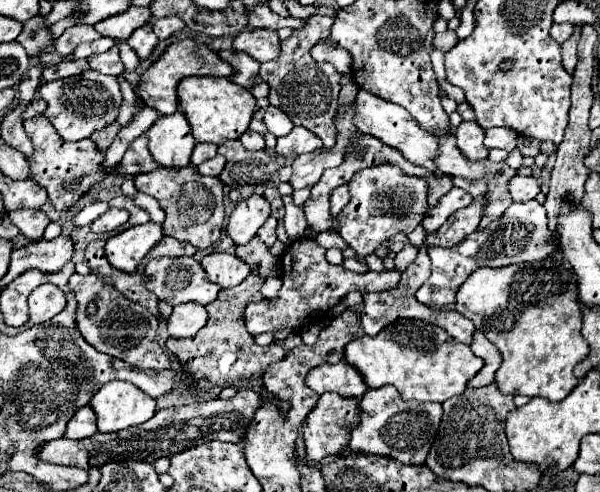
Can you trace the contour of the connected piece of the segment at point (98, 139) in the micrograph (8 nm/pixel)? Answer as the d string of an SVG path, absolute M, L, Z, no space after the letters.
M114 121L114 123L110 123L108 127L104 127L102 131L96 131L96 133L92 135L92 141L94 141L96 145L100 145L100 151L106 151L106 149L110 147L110 141L116 137L116 131L120 131L120 125Z

